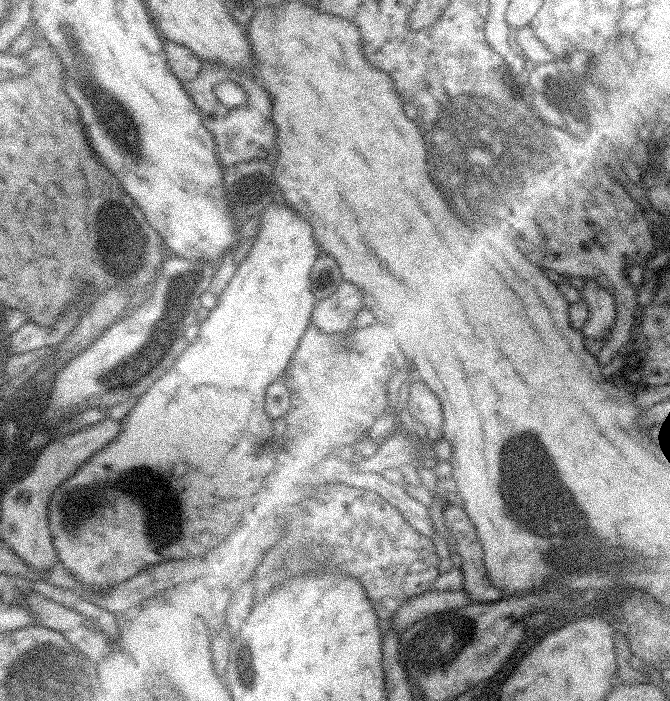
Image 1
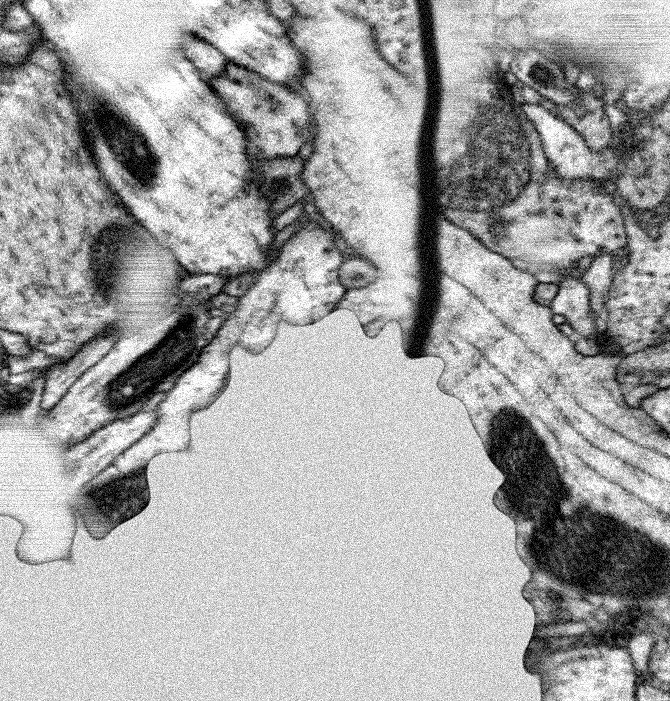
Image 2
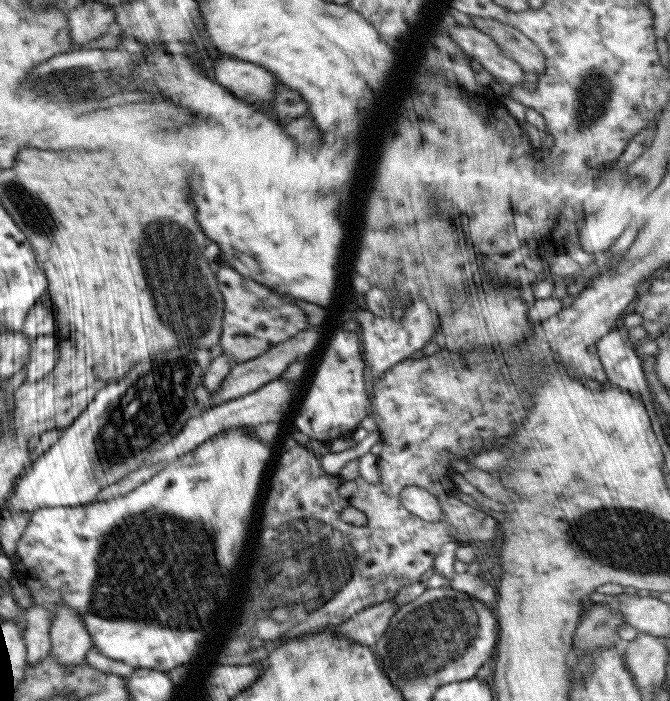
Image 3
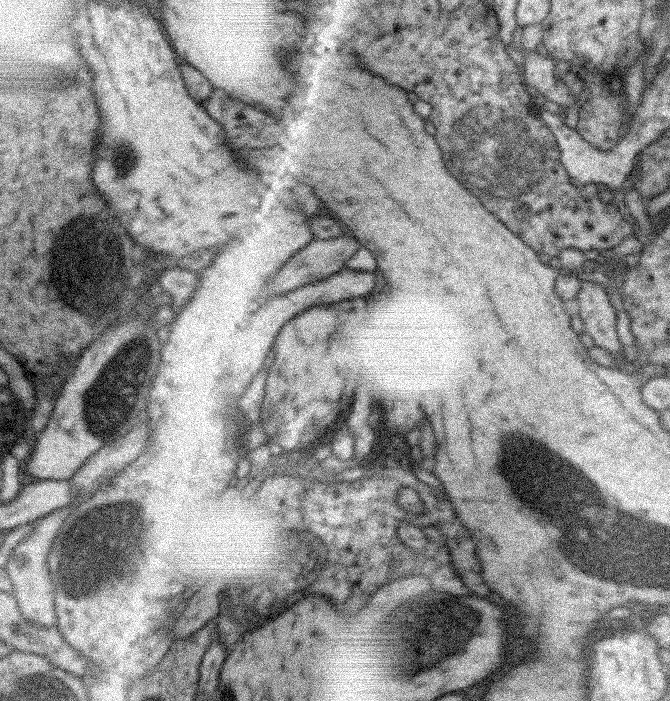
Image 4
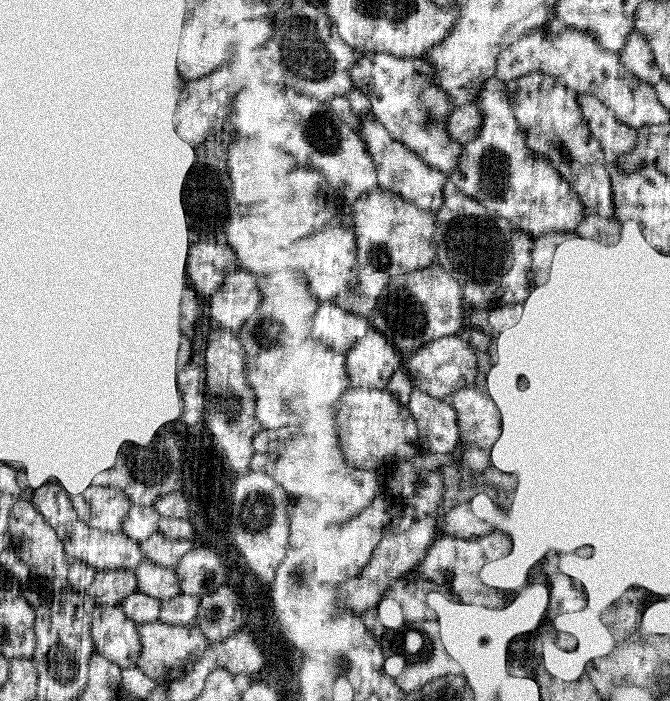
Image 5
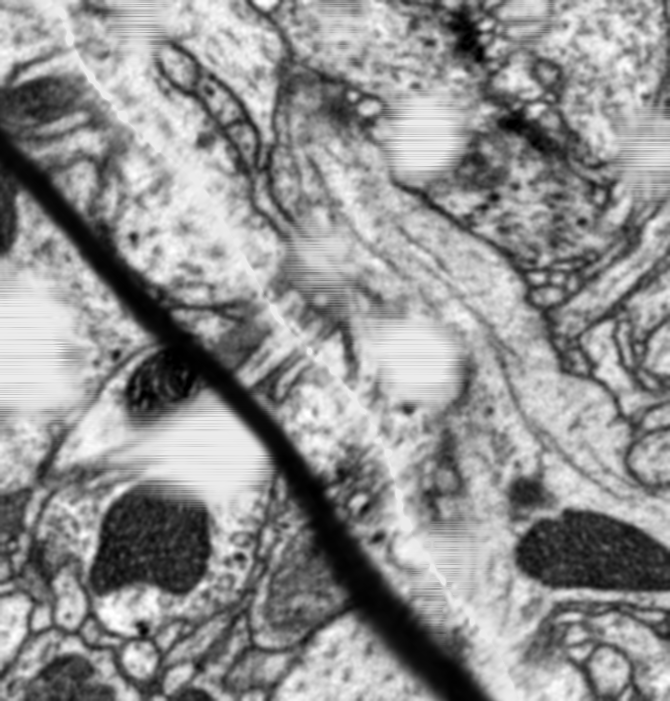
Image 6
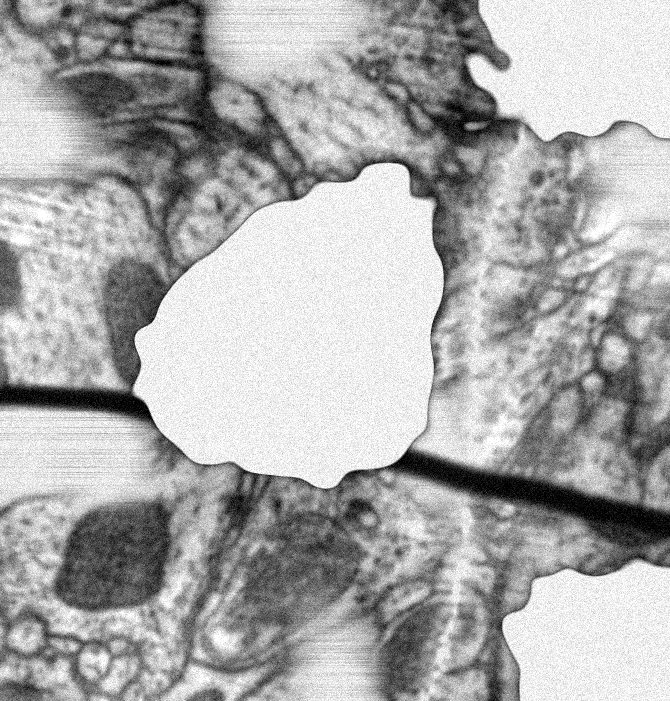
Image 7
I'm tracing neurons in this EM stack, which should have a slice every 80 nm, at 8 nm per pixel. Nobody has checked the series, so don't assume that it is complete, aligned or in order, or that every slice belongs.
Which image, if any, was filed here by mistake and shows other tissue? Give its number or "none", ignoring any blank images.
5

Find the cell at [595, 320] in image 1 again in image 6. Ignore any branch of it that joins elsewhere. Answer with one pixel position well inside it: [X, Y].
[597, 342]

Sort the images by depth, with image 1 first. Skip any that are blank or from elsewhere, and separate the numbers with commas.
1, 2, 4, 6, 3, 7

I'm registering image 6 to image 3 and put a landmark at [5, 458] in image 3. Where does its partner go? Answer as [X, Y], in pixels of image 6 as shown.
[28, 439]

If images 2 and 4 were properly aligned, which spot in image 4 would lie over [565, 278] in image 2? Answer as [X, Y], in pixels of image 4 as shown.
[581, 271]

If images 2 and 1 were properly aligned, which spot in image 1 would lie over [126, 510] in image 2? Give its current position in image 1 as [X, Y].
[103, 506]

